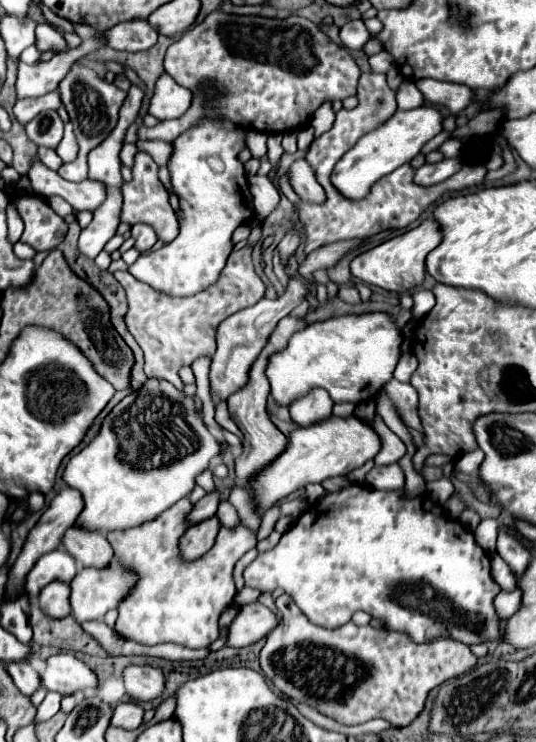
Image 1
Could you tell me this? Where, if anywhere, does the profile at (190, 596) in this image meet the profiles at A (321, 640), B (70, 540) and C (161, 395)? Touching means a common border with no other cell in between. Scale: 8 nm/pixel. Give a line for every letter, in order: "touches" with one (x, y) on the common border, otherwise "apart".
A: apart
B: touches (109, 543)
C: touches (150, 519)

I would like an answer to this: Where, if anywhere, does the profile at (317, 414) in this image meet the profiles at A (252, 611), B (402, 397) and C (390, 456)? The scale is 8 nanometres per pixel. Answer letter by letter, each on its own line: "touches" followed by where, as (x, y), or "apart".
A: apart
B: apart
C: apart

